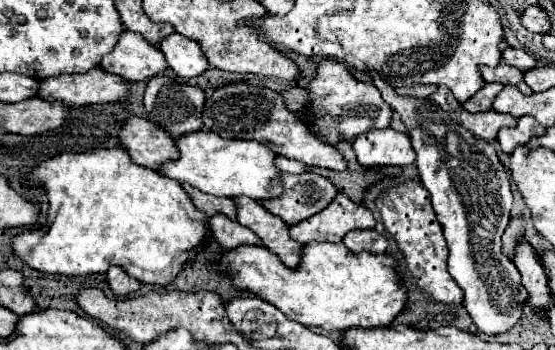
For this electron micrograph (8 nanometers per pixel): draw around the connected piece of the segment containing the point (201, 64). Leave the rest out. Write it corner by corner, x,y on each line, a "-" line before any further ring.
168,35
158,49
164,53
168,67
174,69
178,77
196,77
208,69
208,59
202,53
200,45
184,35

